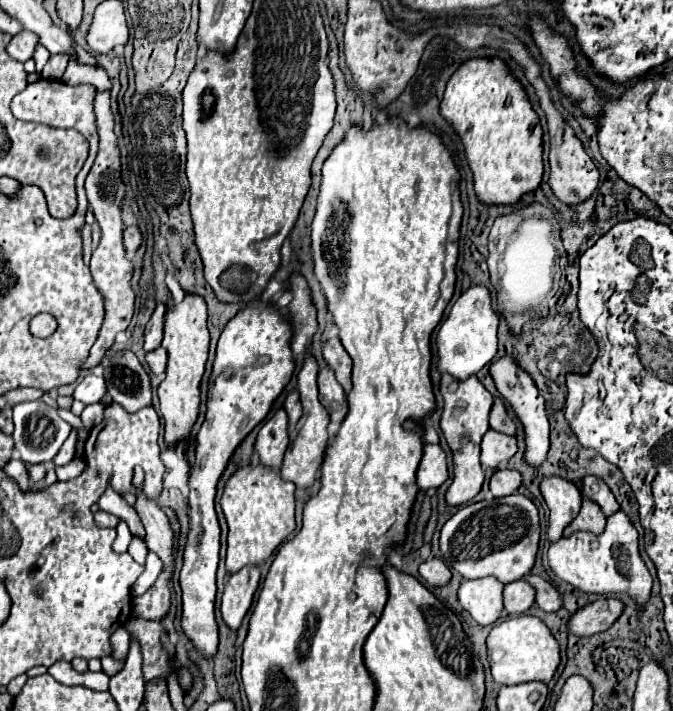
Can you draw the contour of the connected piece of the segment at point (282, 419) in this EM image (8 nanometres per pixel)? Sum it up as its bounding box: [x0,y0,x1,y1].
[256,409,288,469]

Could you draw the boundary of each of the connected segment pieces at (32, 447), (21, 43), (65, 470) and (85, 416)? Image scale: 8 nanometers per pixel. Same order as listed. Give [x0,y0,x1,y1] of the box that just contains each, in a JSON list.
[[14,401,72,465],[8,31,38,63],[56,458,86,481],[80,403,104,430]]

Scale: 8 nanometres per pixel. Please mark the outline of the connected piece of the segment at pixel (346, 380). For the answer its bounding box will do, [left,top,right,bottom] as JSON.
[322,337,352,393]

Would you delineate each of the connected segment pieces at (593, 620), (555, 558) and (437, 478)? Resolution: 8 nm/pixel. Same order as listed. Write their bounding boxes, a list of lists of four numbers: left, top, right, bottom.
[[568,597,624,637],[548,511,652,603],[416,445,448,489]]

